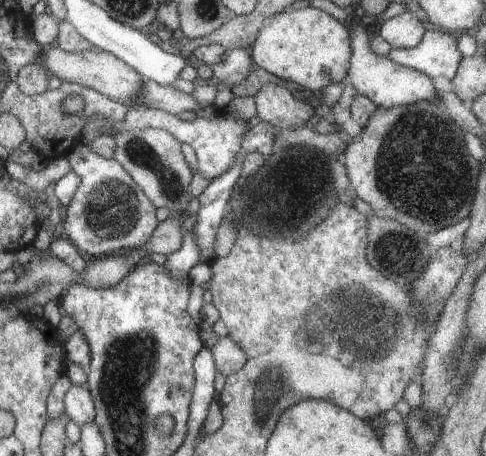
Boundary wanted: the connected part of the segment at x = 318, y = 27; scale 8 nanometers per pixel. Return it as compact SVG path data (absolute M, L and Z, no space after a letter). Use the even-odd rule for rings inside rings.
M312 7L302 8L296 11L284 10L275 14L274 20L270 22L270 26L263 25L257 34L257 39L250 47L249 53L255 67L264 68L266 72L288 80L288 82L296 82L298 86L311 90L319 95L322 89L326 89L332 83L340 83L340 80L346 76L350 66L350 39L348 29L342 22L338 22L336 18L328 16L328 13Z

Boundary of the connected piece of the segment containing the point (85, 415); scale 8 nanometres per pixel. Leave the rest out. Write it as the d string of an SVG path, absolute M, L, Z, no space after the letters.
M86 385L73 387L65 396L65 413L69 420L73 420L78 426L94 423L97 416L94 396Z

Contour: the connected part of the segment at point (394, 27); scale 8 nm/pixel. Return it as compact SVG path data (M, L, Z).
M408 11L384 21L378 34L392 49L411 49L423 40L424 30L426 30L424 23Z

